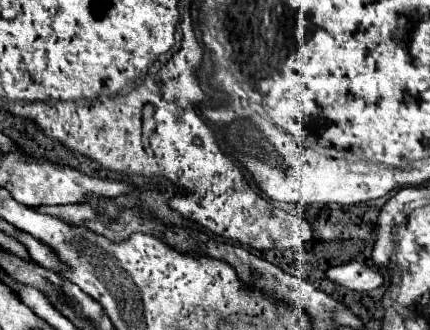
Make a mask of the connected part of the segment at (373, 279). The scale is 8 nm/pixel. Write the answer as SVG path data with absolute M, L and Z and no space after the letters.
M347 262L341 266L333 266L325 272L325 278L337 286L343 286L347 290L357 290L357 292L373 290L383 284L383 276L375 268L361 262Z

